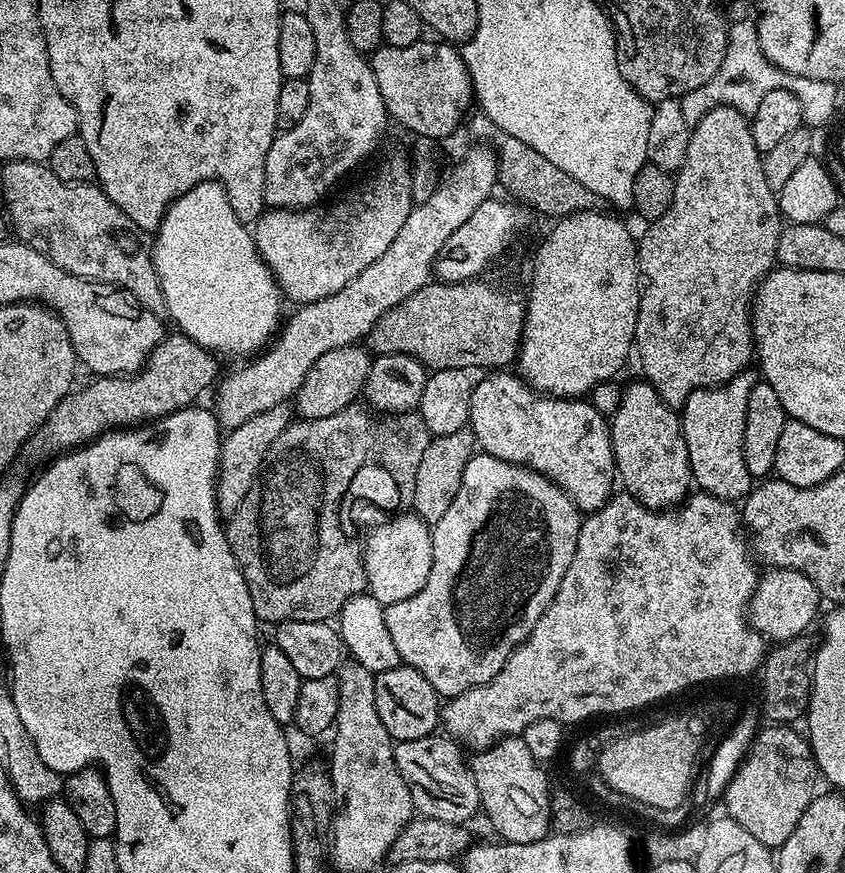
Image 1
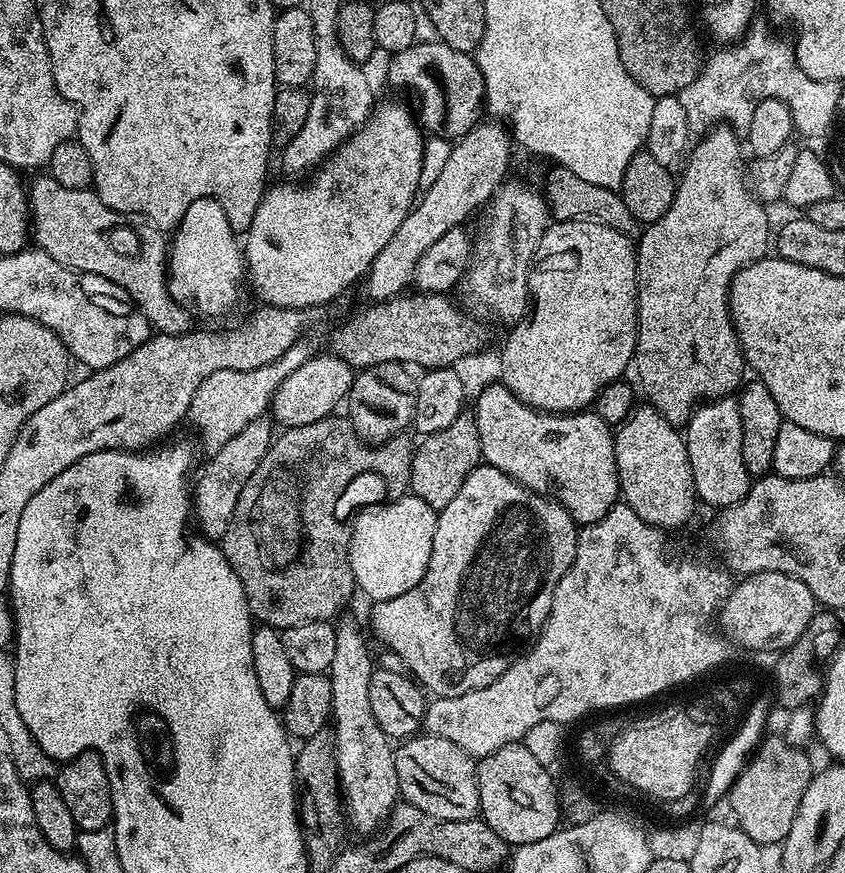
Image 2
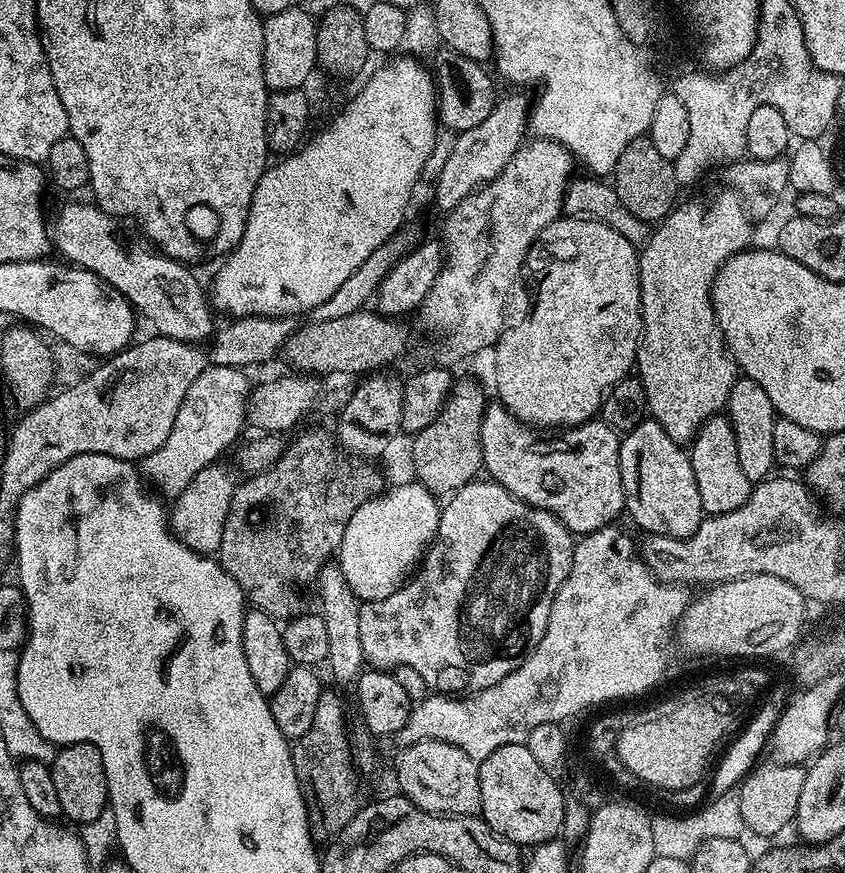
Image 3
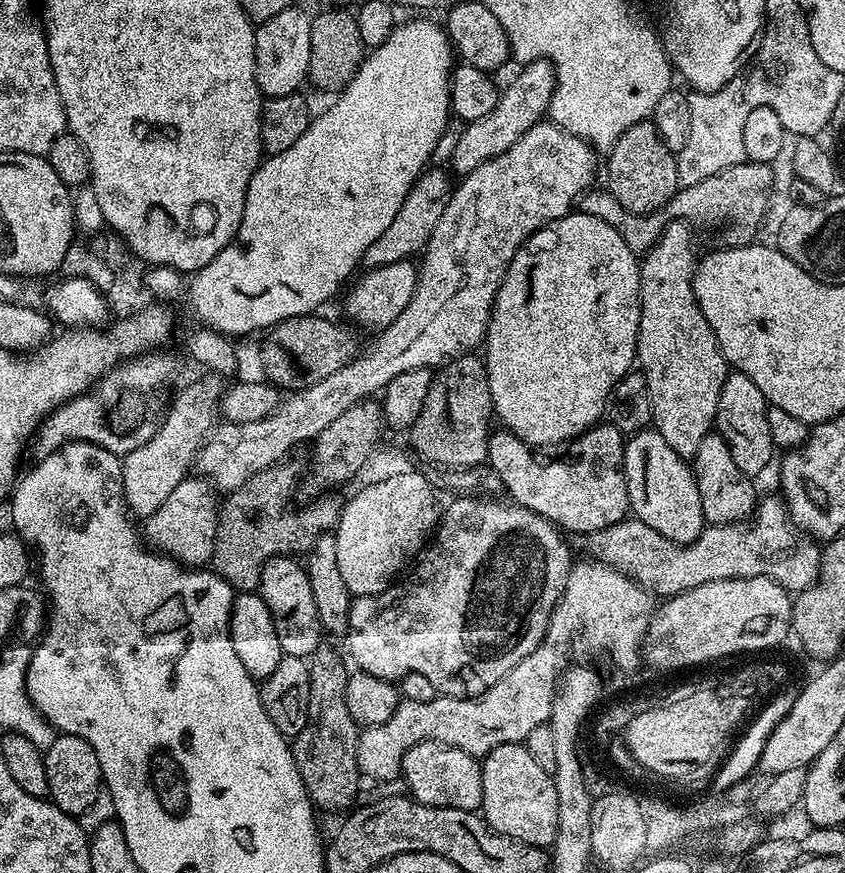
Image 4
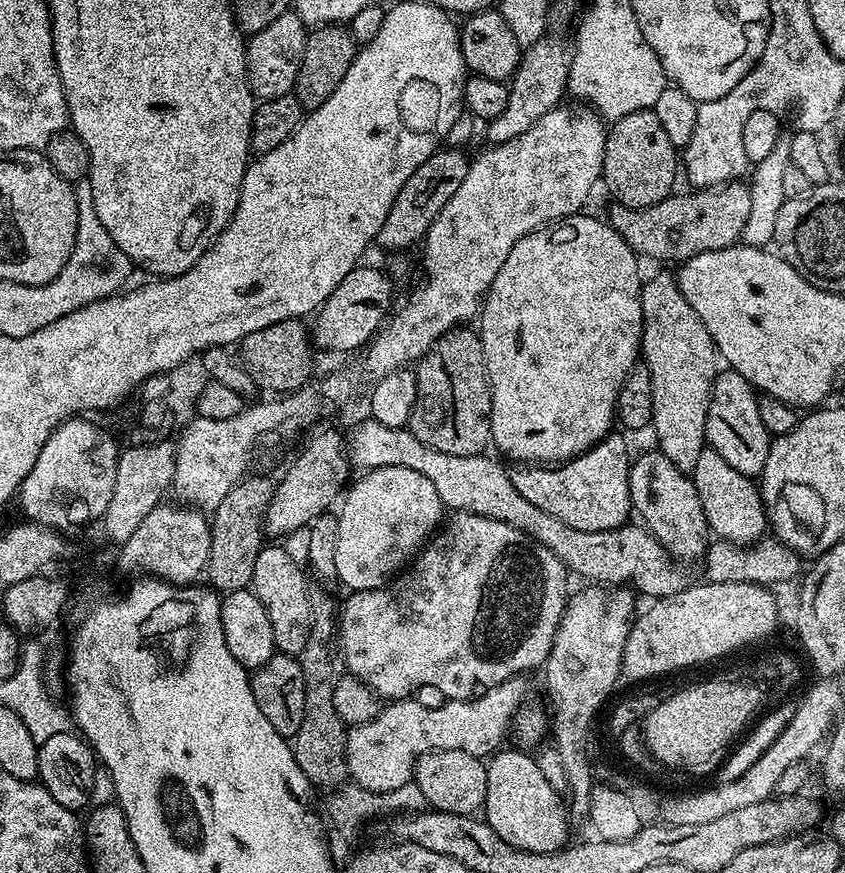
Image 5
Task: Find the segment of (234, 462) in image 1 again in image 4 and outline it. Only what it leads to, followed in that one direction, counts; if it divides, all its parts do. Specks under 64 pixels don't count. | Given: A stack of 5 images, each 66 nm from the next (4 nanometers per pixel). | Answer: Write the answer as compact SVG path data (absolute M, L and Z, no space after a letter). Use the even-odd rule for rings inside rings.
M185 478L176 487L174 494L170 494L170 498L166 498L166 502L162 502L162 506L154 510L154 514L146 517L142 532L155 551L163 552L165 556L180 561L184 566L204 566L211 561L216 549L216 535L220 525L218 496L207 480L192 479Z

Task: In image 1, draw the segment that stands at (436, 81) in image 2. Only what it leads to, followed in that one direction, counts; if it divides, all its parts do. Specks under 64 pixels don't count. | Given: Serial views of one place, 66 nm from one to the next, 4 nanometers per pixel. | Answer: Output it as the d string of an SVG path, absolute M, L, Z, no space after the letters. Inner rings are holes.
M422 38L414 42L414 46L381 46L371 53L370 63L389 117L395 123L397 120L398 123L405 124L413 132L413 137L425 136L440 142L443 136L450 135L459 124L461 127L465 123L470 112L468 107L473 107L474 104L474 93L463 55L447 42L432 40Z

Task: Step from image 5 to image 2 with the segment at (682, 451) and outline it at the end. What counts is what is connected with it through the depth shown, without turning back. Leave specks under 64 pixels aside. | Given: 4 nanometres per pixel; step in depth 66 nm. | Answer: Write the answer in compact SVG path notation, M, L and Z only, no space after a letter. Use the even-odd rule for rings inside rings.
M717 126L703 133L697 140L700 141L697 144L695 141L694 151L687 157L686 163L683 165L683 168L685 167L684 173L679 173L676 197L674 202L670 202L670 210L666 210L666 214L662 218L658 218L658 222L647 225L639 233L638 243L635 245L637 326L634 372L636 368L636 376L640 379L641 384L639 384L639 387L642 392L642 387L644 387L644 392L648 395L647 403L651 407L658 409L662 414L662 418L666 418L666 422L677 426L687 425L688 419L701 404L710 400L718 400L721 396L731 396L745 383L744 372L746 373L746 365L744 352L740 348L740 339L736 336L736 327L732 325L732 311L728 308L728 287L732 285L732 279L735 278L737 272L745 264L754 260L765 259L770 252L770 232L768 236L769 209L761 201L757 200L756 193L752 191L749 181L746 179L746 160L744 164L745 153L742 151L741 137L731 127Z

